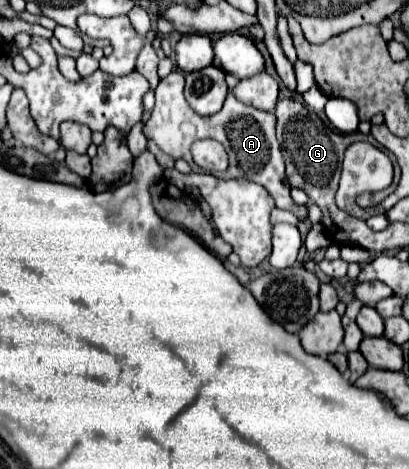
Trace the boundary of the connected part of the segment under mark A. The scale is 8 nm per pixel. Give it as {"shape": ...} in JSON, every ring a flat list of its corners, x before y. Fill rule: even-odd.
{"shape":[[174,70,166,78,162,78,160,84,156,86,156,106,148,122,144,124,144,136,148,140,154,140,158,148,164,150,174,160,178,158,186,160,194,172,198,172,198,168,190,158,192,142,204,140,204,138,218,140,226,148,228,158,230,158,226,178,248,178,264,186,268,194,274,198,278,208,292,210,298,216,298,220,304,222,308,218,308,210,306,206,296,206,290,198,290,186,284,174,284,160,280,154,280,144,274,136,274,124,276,124,276,116,272,112,262,112,262,110,256,110,254,106,246,106,240,100,236,100,232,92,228,92,226,102,220,112,212,116,196,114,184,100,184,74,180,70]]}

